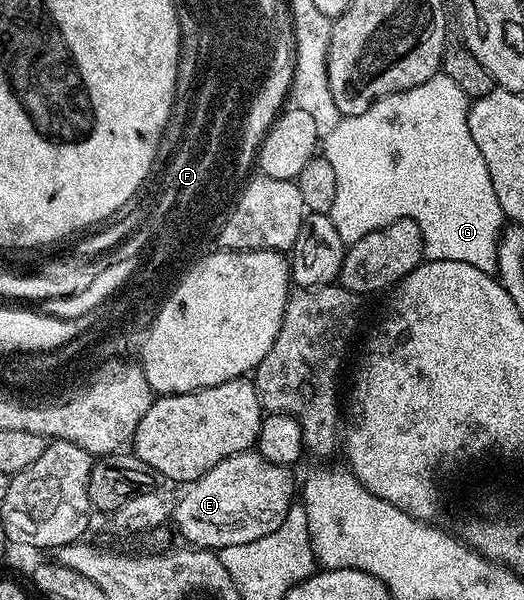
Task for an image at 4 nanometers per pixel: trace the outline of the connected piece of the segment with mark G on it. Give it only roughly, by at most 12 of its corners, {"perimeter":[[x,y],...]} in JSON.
{"perimeter":[[444,74],[323,141],[346,246],[413,220],[497,271],[506,223]]}

